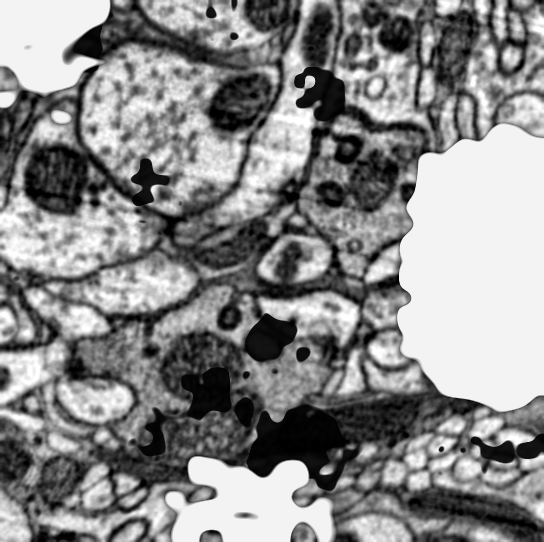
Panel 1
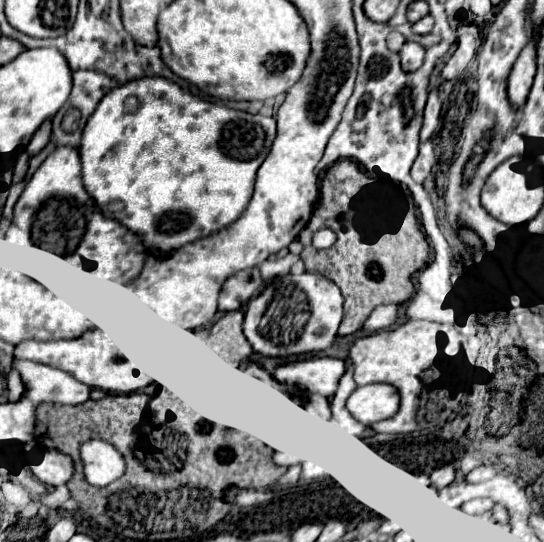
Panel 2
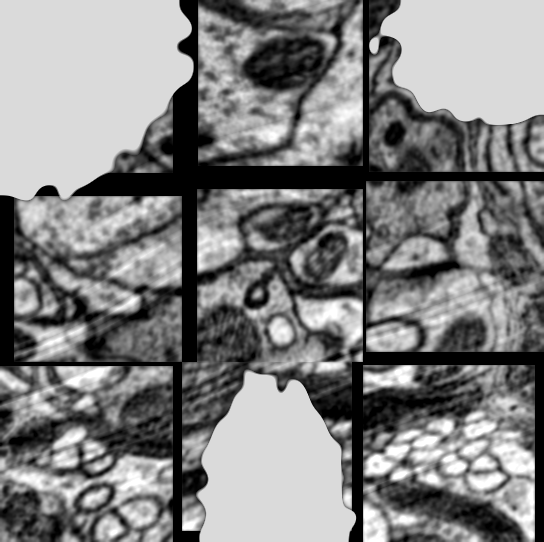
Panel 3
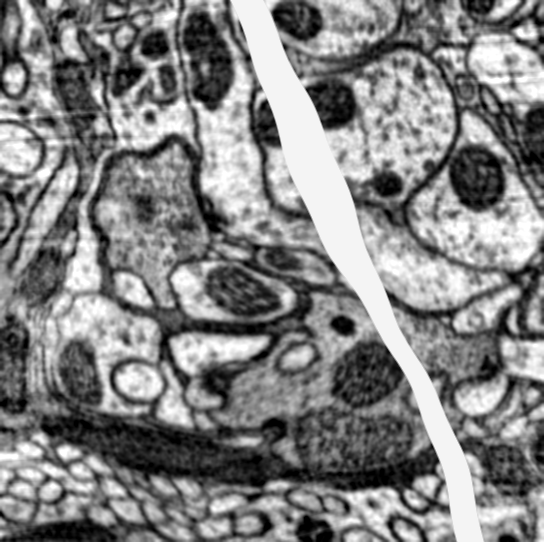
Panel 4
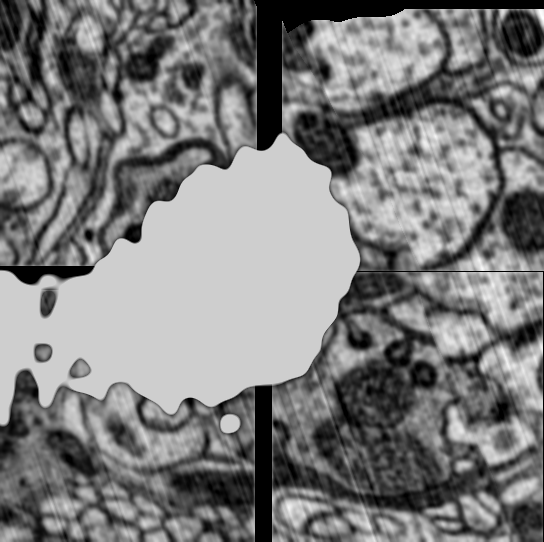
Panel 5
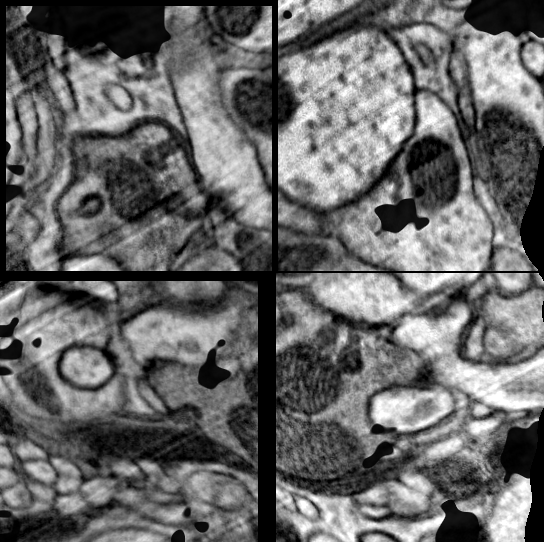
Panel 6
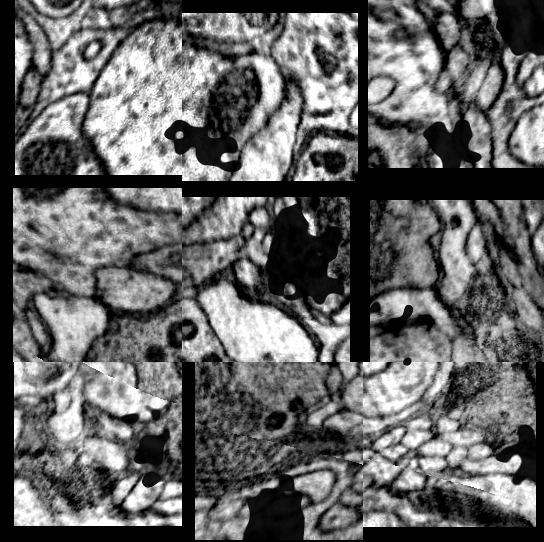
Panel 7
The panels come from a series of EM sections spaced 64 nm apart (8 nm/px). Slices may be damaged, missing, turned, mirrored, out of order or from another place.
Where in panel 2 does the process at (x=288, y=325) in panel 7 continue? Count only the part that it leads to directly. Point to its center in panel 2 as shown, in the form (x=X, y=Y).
(x=320, y=376)

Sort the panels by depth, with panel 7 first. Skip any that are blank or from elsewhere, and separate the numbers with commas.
7, 5, 6, 1, 3, 4, 2

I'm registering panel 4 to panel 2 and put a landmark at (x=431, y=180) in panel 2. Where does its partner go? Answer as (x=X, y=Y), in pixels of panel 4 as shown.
(x=97, y=144)

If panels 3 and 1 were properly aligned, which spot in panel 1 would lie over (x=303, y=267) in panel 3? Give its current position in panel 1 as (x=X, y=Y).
(x=269, y=280)

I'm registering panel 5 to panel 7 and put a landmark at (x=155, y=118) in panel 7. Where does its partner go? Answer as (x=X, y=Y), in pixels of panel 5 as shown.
(x=435, y=195)

